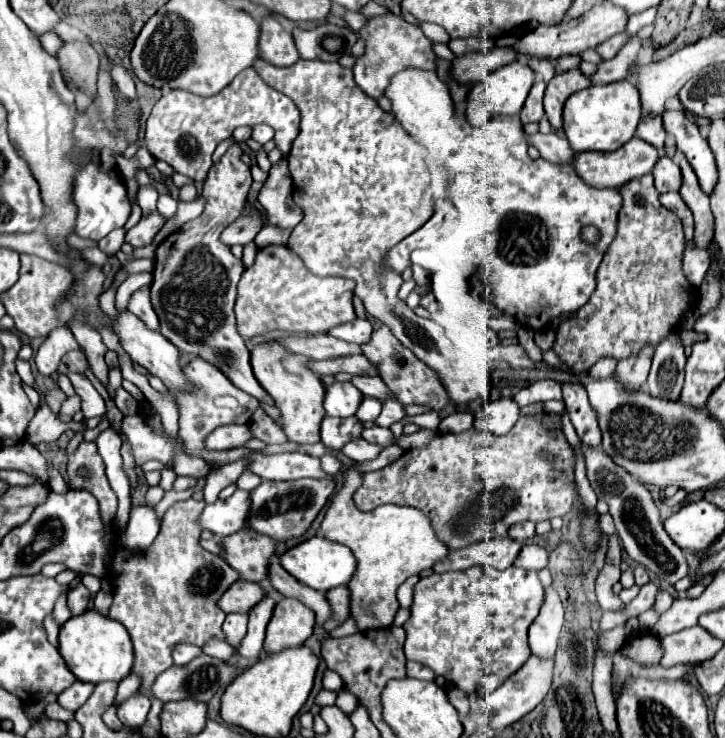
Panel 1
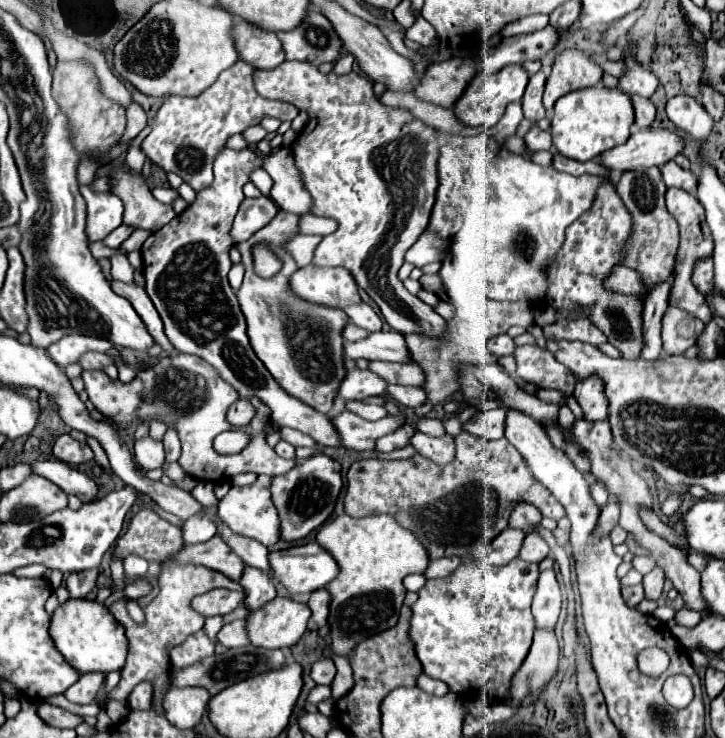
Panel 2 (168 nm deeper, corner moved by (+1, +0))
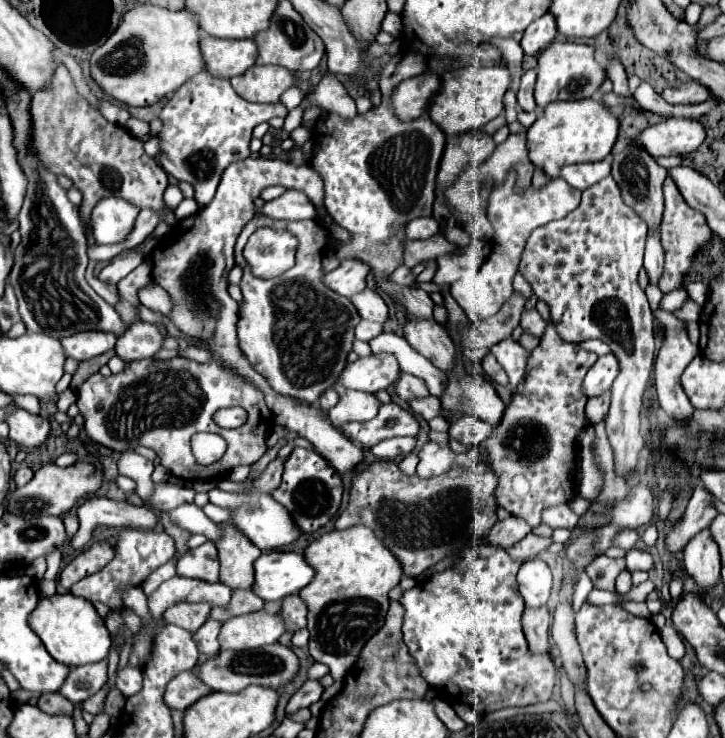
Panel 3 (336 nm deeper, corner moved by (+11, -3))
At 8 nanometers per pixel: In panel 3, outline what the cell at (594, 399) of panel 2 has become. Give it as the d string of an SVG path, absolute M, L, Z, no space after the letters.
M613 353L599 357L597 363L585 375L585 387L583 387L587 391L585 395L593 397L605 393L617 375L619 375L619 359Z

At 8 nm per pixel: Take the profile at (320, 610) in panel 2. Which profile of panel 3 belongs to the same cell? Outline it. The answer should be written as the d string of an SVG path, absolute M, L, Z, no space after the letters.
M289 595L283 599L279 617L283 619L287 631L303 629L307 625L307 607L299 595Z

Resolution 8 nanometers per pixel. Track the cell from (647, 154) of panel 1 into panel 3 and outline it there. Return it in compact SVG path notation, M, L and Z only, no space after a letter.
M667 119L645 129L637 143L641 143L653 157L661 155L687 155L695 151L707 133L699 121L693 119Z

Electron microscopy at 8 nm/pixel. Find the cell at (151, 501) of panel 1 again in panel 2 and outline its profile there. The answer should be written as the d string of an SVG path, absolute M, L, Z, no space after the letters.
M151 508L139 510L115 546L115 554L125 558L139 554L147 560L165 560L183 546L181 530L159 518Z

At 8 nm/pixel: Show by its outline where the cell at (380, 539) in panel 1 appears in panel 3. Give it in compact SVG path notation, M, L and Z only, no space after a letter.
M355 525L343 531L335 529L331 533L321 535L305 549L303 557L309 563L309 567L313 567L315 571L313 581L299 591L299 597L307 605L307 629L311 633L309 653L317 663L325 663L331 669L331 675L335 681L341 681L357 661L357 655L365 647L367 639L381 629L381 623L389 609L387 593L401 581L401 575L403 575L401 563L379 539L375 539L373 531L363 525Z

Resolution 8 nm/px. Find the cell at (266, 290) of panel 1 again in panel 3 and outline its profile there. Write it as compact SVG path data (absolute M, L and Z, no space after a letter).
M345 259L339 269L325 273L325 283L345 297L353 297L355 293L363 291L367 287L367 279L369 279L369 265L357 263L357 259Z

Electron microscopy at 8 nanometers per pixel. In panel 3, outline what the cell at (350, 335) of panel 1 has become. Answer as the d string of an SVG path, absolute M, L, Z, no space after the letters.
M365 289L357 295L351 297L353 305L357 307L359 315L367 321L377 321L377 323L385 323L385 319L389 317L389 307L385 303L385 299L379 295L377 289Z

